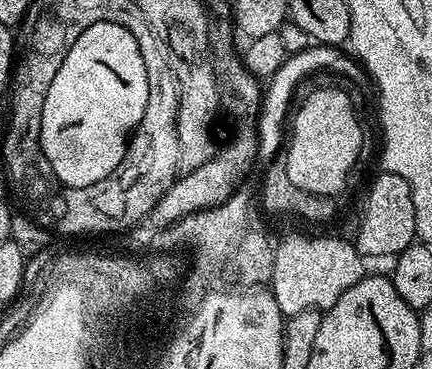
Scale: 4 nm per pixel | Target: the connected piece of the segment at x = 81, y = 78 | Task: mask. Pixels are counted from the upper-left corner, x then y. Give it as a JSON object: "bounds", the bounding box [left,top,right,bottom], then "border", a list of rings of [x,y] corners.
{"bounds":[39,23,148,187],"border":[[[105,23],[85,29],[69,49],[49,93],[45,97],[45,109],[41,113],[41,137],[39,148],[43,150],[46,166],[60,179],[63,187],[84,187],[109,177],[113,169],[125,157],[127,142],[145,111],[148,96],[145,61],[133,33],[121,25]]]}

